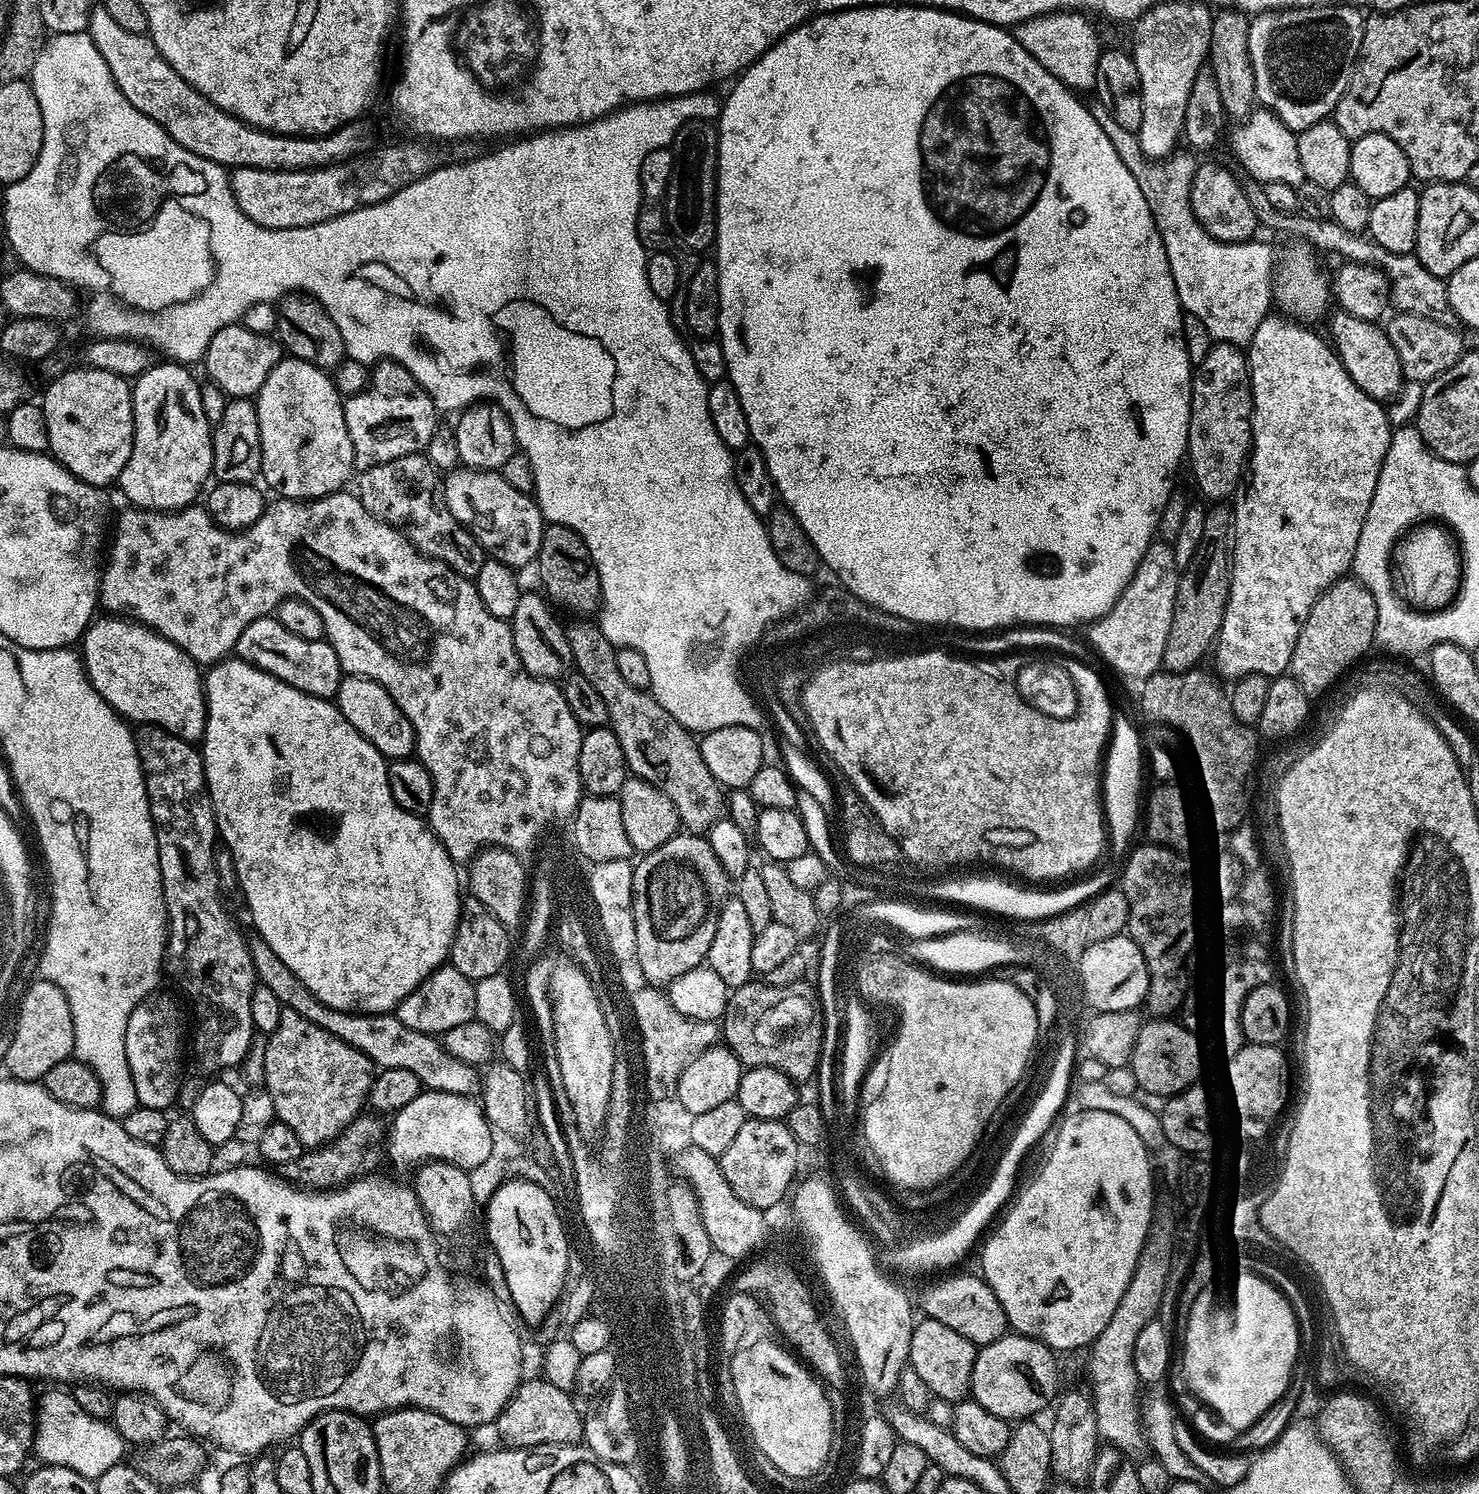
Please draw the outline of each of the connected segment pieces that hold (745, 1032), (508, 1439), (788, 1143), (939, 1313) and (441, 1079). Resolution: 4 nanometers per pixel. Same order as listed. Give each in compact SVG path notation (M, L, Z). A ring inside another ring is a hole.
M749 982L743 984L743 986L735 989L728 997L728 1009L726 1009L722 1017L722 1040L728 1049L740 1059L741 1065L747 1066L748 1068L773 1068L788 1076L789 1079L797 1085L803 1086L808 1079L811 1081L813 1077L817 1075L817 1068L820 1062L820 1051L824 1040L824 1018L821 1015L821 1006L817 999L817 989L813 987L811 983L808 985L808 982L791 984L790 986L770 986L763 982Z
M537 1378L537 1380L528 1380L525 1379L516 1387L516 1392L511 1396L508 1400L508 1405L505 1406L503 1410L498 1414L498 1418L494 1421L494 1429L496 1428L496 1432L500 1435L499 1443L503 1445L505 1448L537 1448L538 1446L542 1446L543 1444L578 1444L583 1441L584 1438L584 1417L582 1415L581 1409L576 1409L576 1404L571 1400L569 1393L565 1391L563 1388L559 1388L558 1386L554 1386L550 1383L550 1381Z
M745 1119L734 1142L718 1157L722 1174L733 1193L751 1208L769 1210L789 1195L796 1176L798 1143L787 1123L779 1120ZM793 1179L793 1180L792 1180ZM789 1187L789 1188L788 1188Z
M952 1276L941 1284L932 1284L920 1292L918 1308L924 1311L923 1315L929 1320L937 1320L950 1330L958 1330L972 1344L983 1346L993 1344L1009 1331L1010 1325L1002 1306L983 1279L972 1276Z
M259 934L253 935L248 942L248 949L254 958L254 968L258 984L278 998L282 1008L294 1010L302 1014L306 1022L314 1022L314 1026L322 1026L334 1038L354 1046L366 1058L371 1060L377 1069L393 1068L394 1070L410 1070L414 1078L418 1078L425 1089L446 1094L459 1094L474 1098L480 1092L480 1077L477 1065L467 1064L449 1055L435 1035L410 1030L394 1014L373 1014L371 1012L343 1012L334 1010L334 1006L326 1006L310 990L306 990L306 982L270 950L267 942Z

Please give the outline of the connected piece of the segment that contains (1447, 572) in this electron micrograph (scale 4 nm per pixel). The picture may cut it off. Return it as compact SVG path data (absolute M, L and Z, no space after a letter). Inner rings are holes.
M1423 524L1409 531L1401 541L1397 565L1406 574L1411 603L1423 611L1439 611L1452 603L1462 579L1462 560L1453 537L1438 524Z

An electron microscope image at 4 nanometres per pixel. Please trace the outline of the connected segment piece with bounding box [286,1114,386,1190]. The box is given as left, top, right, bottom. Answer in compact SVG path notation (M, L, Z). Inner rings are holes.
M361 1114L344 1127L331 1144L305 1151L304 1155L287 1169L289 1181L295 1182L304 1190L339 1190L345 1184L353 1183L372 1174L382 1160L382 1148L376 1143L386 1136L385 1125L380 1125L372 1114Z

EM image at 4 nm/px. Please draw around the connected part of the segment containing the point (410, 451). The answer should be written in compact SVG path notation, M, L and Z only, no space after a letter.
M381 360L371 369L367 388L344 400L344 417L354 446L357 469L373 468L394 458L423 453L438 427L438 409L410 370L393 360Z

